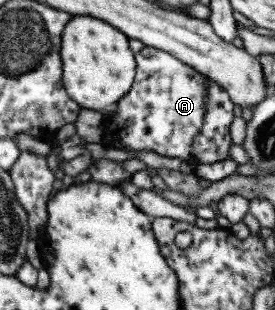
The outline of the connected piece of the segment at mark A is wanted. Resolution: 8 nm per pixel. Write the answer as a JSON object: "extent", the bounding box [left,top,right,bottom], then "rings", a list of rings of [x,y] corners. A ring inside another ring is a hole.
{"extent":[102,46,208,161],"rings":[[[144,46],[135,53],[136,75],[130,91],[118,100],[118,111],[105,120],[105,134],[102,144],[109,148],[125,152],[151,151],[167,158],[178,158],[190,161],[193,153],[193,142],[205,121],[207,111],[206,87],[208,79],[203,73],[182,63],[172,54]]]}

